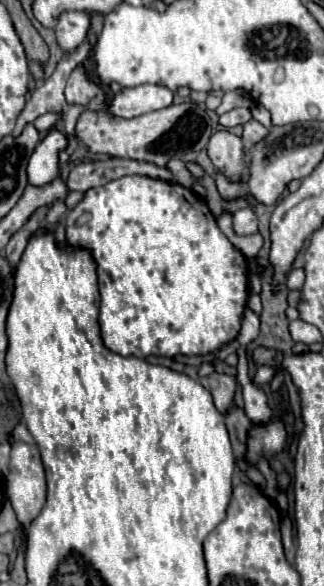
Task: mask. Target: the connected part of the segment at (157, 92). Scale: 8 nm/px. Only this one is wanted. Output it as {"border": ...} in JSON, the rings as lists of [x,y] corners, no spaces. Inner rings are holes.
{"border":[[[141,85],[133,89],[123,89],[111,99],[109,113],[131,119],[149,111],[157,111],[173,105],[173,97],[175,97],[175,91],[171,91],[165,85]]]}

